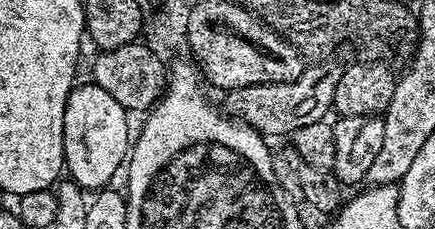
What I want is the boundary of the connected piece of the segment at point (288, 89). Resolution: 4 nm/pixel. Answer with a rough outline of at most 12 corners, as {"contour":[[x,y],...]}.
{"contour":[[306,64],[294,81],[230,89],[224,112],[266,139],[333,109],[342,70]]}

